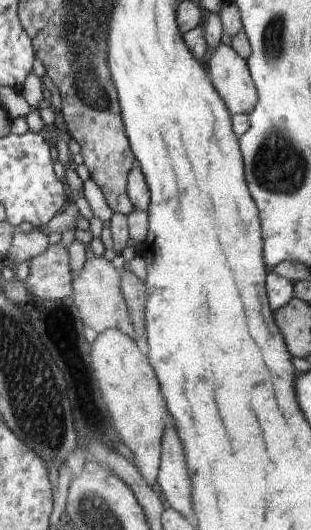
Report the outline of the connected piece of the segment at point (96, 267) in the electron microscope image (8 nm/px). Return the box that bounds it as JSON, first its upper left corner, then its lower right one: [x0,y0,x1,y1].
[68,251,137,342]

